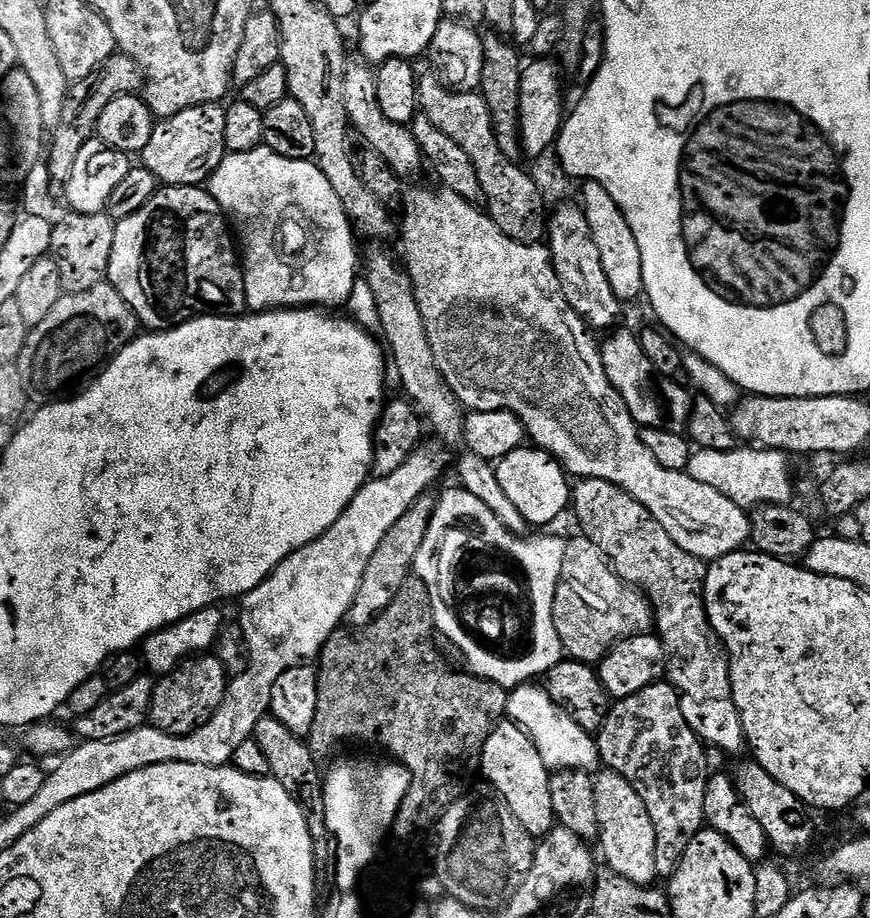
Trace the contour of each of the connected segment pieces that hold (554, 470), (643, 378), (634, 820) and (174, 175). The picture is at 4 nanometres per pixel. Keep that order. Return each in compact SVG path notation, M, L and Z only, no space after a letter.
M521 446L506 454L495 465L495 474L506 497L522 514L525 525L552 524L564 511L569 511L573 489L568 488L570 477L563 464L543 448Z
M613 331L609 335L613 336L602 344L604 369L610 382L620 391L621 398L628 403L630 414L641 429L665 428L671 432L683 433L692 418L693 393L683 383L674 381L658 371L633 333L631 336L628 332L620 331Z
M604 770L594 780L596 801L600 815L599 843L604 843L604 856L613 873L618 876L629 876L631 880L639 880L641 884L651 885L657 879L656 861L656 823L644 805L644 797L637 785L618 772Z
M217 102L187 108L161 119L143 150L142 164L165 185L200 186L215 174L225 155L226 108Z

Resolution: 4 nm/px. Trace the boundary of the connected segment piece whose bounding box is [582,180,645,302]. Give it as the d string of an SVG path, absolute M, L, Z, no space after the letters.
M597 180L587 181L583 188L582 207L590 222L594 242L598 242L598 250L602 254L602 266L606 270L606 278L610 278L610 286L614 294L622 302L636 300L639 296L641 299L645 295L642 254L618 202L614 202L611 194Z

